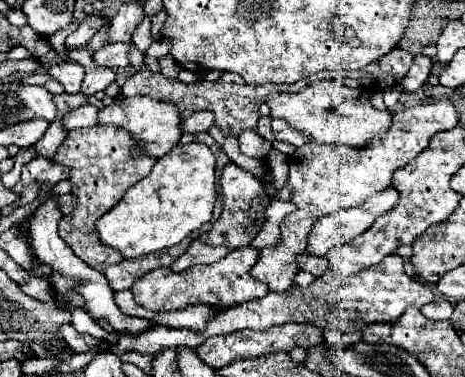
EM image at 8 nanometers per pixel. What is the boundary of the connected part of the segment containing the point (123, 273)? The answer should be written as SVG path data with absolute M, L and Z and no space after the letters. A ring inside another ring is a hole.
M145 256L141 260L123 260L121 264L115 264L115 266L107 268L103 274L109 280L109 286L111 286L113 292L129 290L137 278L147 274L147 268L153 268L151 266L153 260L155 260L153 256L149 256L149 258ZM147 260L149 260L149 264L147 264Z

